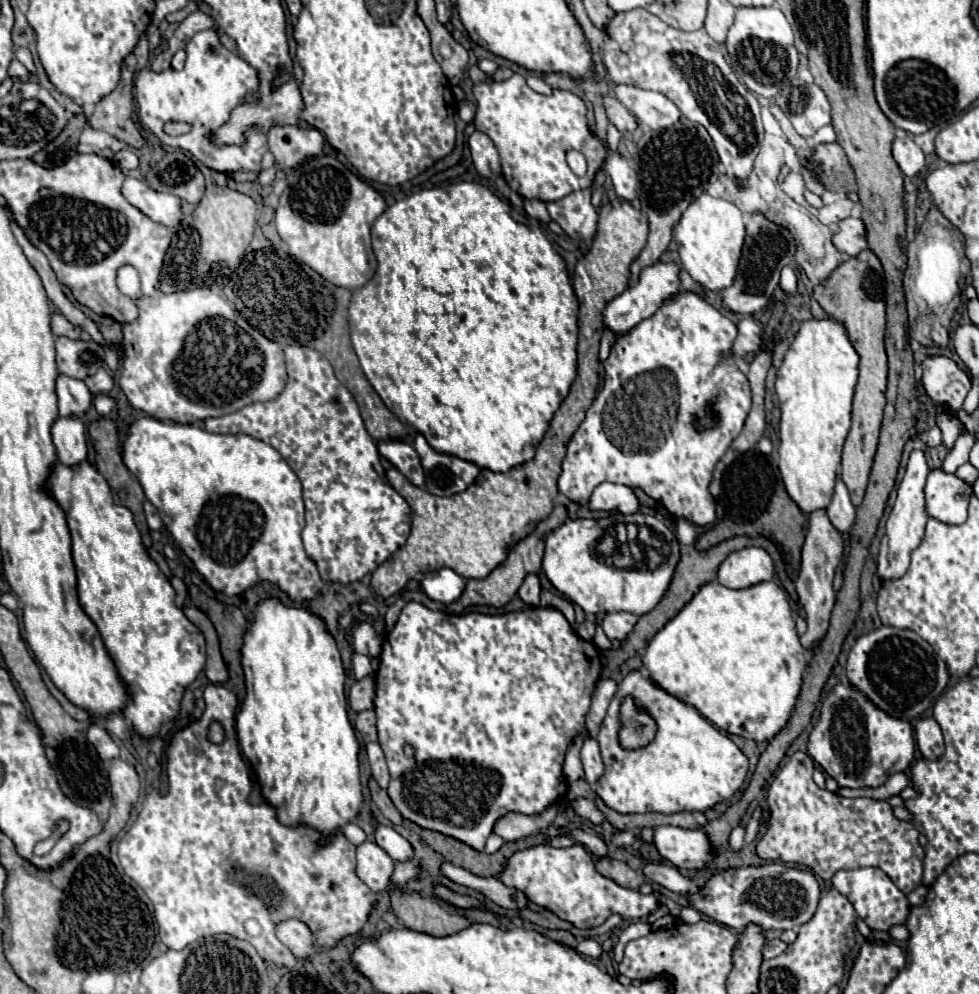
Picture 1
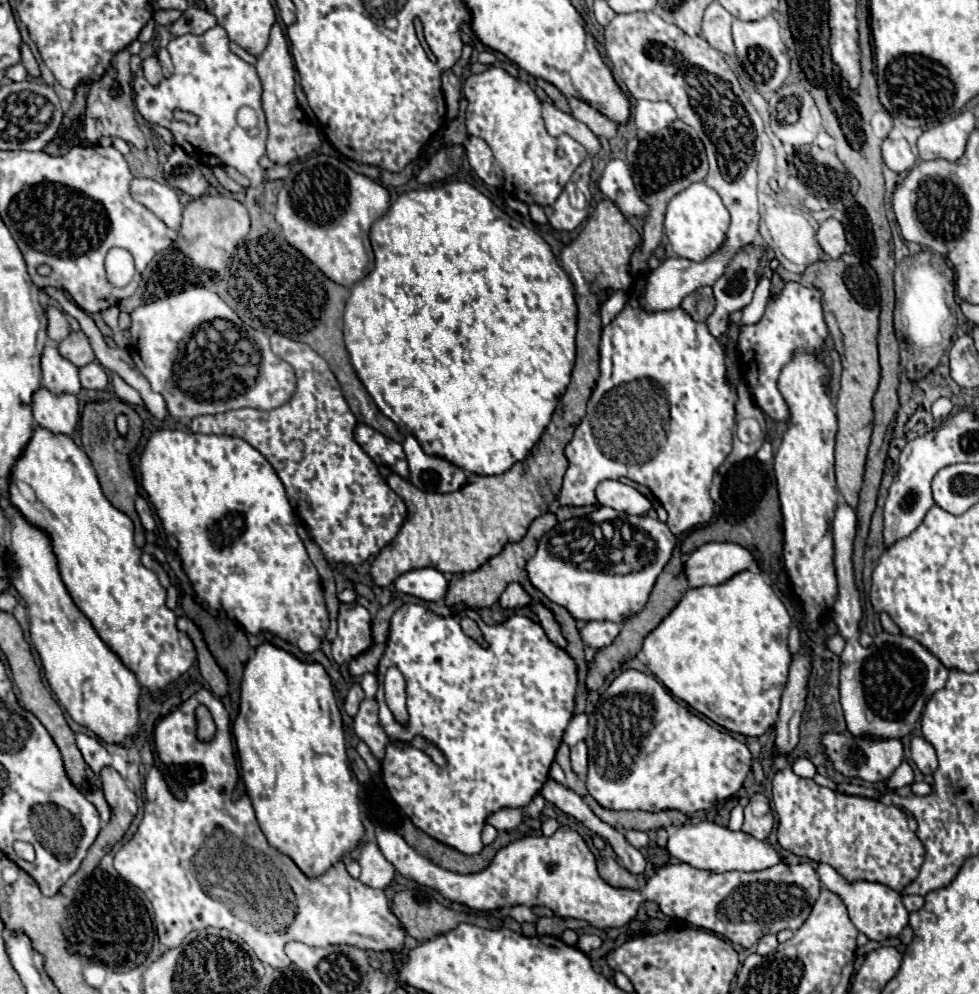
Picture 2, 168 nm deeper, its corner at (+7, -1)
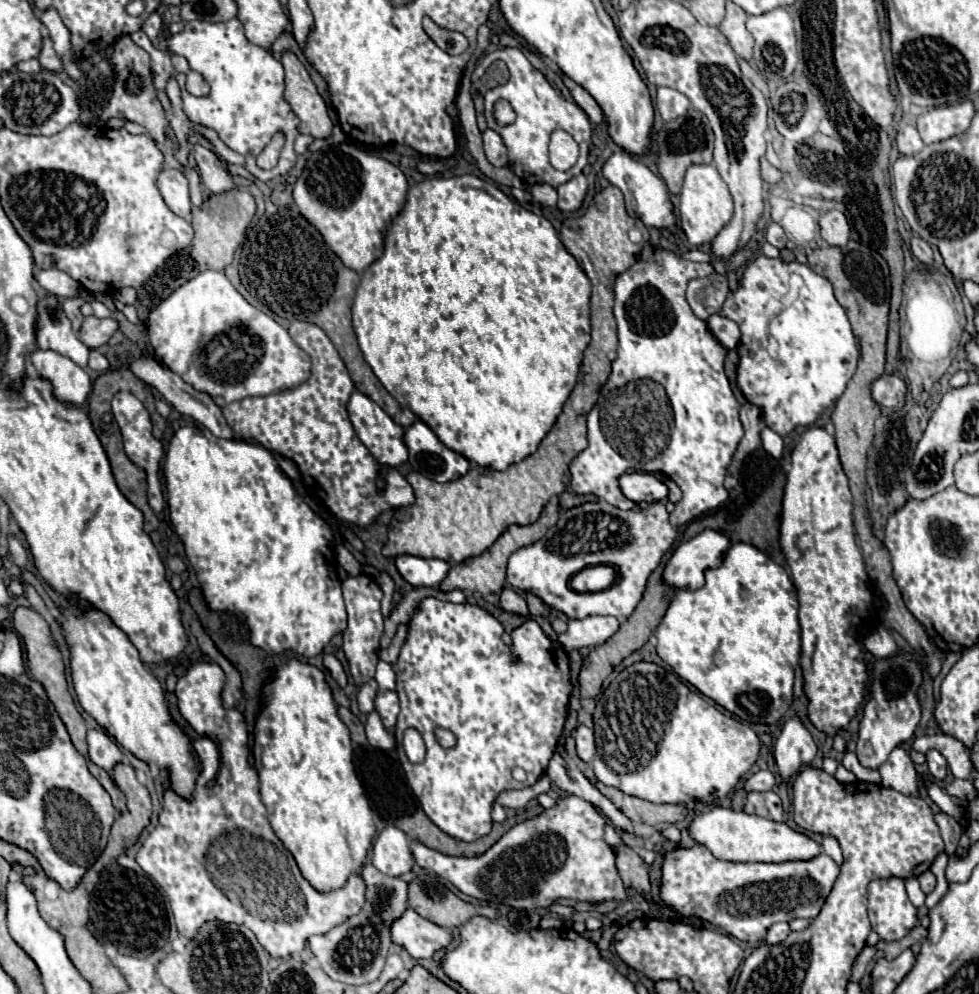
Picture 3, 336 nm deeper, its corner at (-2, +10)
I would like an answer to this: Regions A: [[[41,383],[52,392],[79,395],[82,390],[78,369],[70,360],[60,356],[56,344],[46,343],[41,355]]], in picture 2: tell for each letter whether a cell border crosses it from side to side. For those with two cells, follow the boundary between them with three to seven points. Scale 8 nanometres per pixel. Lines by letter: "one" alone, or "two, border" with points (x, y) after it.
A: one

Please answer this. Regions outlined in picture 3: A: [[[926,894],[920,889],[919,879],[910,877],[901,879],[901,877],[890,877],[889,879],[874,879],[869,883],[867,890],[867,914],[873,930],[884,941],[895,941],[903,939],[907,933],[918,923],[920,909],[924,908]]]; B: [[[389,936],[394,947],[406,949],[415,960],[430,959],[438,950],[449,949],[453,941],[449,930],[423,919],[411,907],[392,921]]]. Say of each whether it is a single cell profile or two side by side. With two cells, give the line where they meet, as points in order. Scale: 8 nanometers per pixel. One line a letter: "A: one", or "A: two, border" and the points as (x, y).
A: two, border (905, 880), (904, 885), (908, 900), (919, 909)
B: one

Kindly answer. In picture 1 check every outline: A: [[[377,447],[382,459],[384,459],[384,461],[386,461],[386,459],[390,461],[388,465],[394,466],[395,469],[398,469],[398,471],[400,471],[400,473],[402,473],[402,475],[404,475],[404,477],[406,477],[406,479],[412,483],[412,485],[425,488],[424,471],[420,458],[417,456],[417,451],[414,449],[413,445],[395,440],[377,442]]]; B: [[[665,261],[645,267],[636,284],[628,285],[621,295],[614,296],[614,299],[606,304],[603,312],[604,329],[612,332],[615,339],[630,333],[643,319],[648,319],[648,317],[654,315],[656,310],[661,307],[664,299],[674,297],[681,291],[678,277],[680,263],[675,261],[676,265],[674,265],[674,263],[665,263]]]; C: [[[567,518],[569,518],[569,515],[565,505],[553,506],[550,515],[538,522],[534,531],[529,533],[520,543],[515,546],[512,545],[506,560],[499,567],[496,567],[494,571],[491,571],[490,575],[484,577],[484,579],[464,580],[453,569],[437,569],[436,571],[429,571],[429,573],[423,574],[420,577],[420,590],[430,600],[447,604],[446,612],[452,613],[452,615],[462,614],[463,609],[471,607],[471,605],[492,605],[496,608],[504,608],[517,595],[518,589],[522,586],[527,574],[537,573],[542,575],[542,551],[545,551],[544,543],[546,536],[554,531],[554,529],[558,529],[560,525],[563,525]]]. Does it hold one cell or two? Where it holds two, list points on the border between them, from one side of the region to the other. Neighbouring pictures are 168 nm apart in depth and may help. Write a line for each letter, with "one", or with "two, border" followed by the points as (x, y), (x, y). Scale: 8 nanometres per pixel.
A: one
B: one
C: two, border (467, 580), (459, 597), (447, 604)

